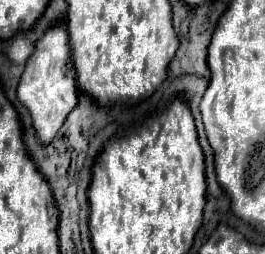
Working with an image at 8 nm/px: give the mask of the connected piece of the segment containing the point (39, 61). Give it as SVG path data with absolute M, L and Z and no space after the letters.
M64 25L50 27L36 43L32 57L26 63L26 69L18 83L18 99L28 109L32 125L38 137L38 143L52 143L58 129L66 121L66 115L78 103L78 85L76 71L72 67L72 49L68 43L68 31Z

